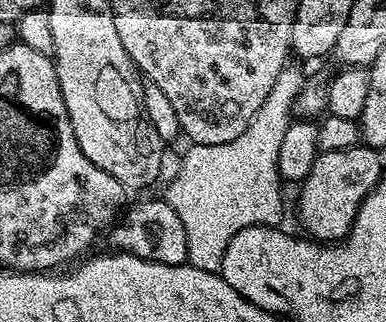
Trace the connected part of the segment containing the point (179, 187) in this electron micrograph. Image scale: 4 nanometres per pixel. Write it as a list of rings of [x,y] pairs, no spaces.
[[[286,66],[282,74],[278,74],[274,90],[266,94],[266,102],[258,106],[258,114],[250,118],[250,126],[246,126],[246,130],[242,130],[238,138],[233,138],[230,142],[218,142],[218,146],[192,144],[184,157],[180,157],[172,146],[165,147],[162,151],[162,159],[158,161],[158,181],[161,185],[172,184],[168,188],[166,199],[170,206],[174,206],[174,214],[182,218],[182,226],[186,230],[187,263],[193,264],[198,270],[219,272],[226,246],[230,246],[230,238],[234,238],[238,230],[246,230],[259,224],[276,226],[281,223],[284,200],[280,197],[280,173],[276,171],[278,149],[282,147],[282,137],[286,130],[294,123],[296,99],[306,83],[306,77],[292,67]]]

